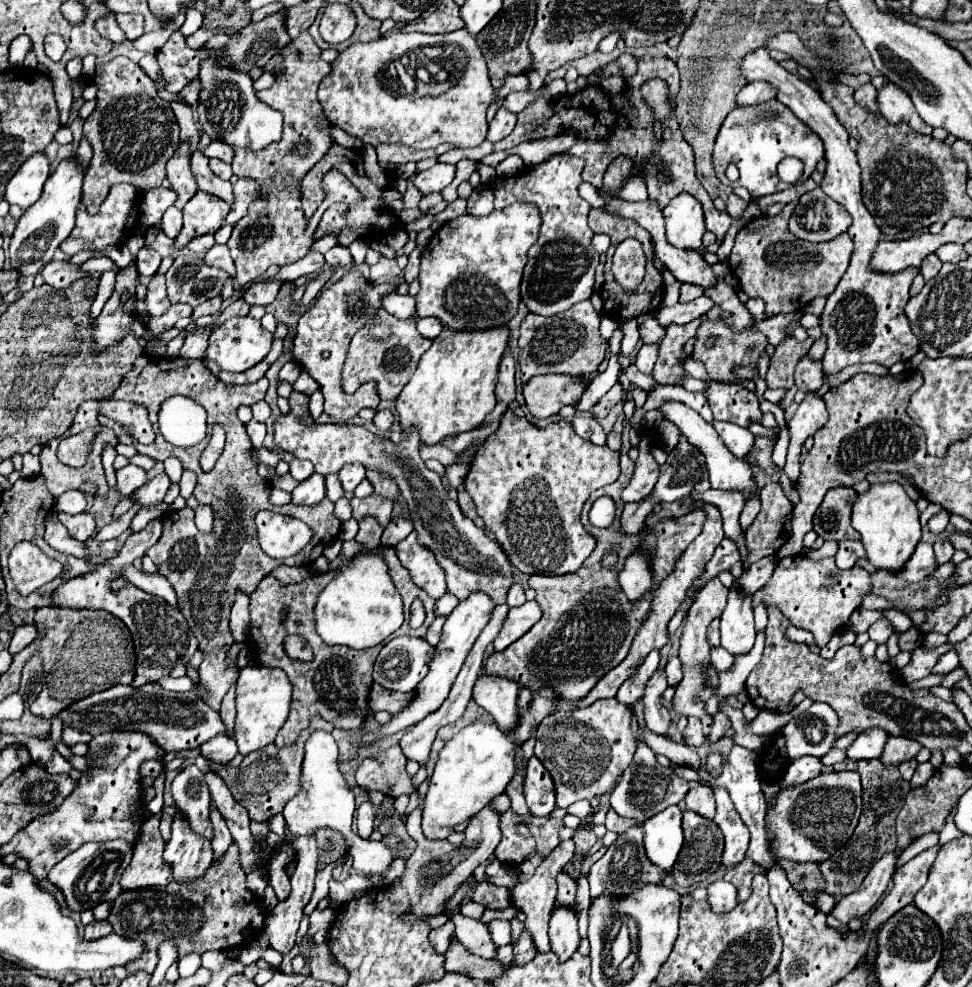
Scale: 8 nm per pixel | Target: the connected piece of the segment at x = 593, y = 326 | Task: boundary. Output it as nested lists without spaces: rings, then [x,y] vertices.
[[[580,301],[568,311],[562,311],[554,317],[540,317],[528,313],[520,325],[520,373],[526,383],[534,375],[560,373],[560,375],[590,375],[596,373],[600,363],[606,357],[606,343],[600,335],[600,319],[602,315],[594,309],[592,301]]]

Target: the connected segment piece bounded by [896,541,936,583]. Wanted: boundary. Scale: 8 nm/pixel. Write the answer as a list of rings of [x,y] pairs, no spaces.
[[[920,541],[912,553],[912,557],[906,561],[906,565],[896,573],[900,579],[906,579],[910,583],[922,581],[926,579],[932,571],[936,569],[936,561],[934,561],[934,551],[930,543]]]

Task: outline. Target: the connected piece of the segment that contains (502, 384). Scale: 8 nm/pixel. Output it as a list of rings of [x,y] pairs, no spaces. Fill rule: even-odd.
[[[504,353],[502,361],[500,361],[500,369],[498,369],[498,383],[496,383],[496,407],[494,411],[490,411],[490,415],[486,415],[486,423],[500,419],[506,409],[508,403],[514,401],[514,359],[510,353]]]

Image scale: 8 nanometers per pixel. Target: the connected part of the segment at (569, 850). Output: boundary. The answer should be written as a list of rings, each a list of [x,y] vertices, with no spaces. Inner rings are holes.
[[[562,841],[538,867],[536,873],[528,879],[528,881],[520,881],[516,883],[516,887],[510,891],[510,901],[516,909],[520,909],[522,913],[526,913],[526,929],[532,933],[534,945],[540,953],[548,953],[550,951],[550,941],[548,941],[548,921],[550,921],[550,913],[552,913],[552,905],[556,899],[556,875],[558,871],[564,869],[564,865],[574,857],[574,841]]]

